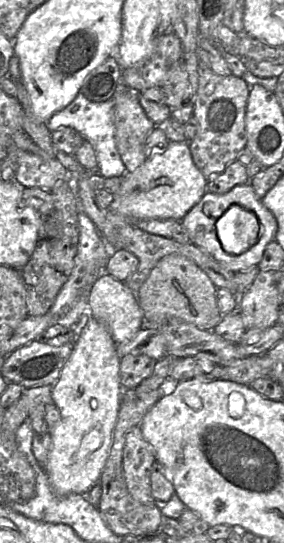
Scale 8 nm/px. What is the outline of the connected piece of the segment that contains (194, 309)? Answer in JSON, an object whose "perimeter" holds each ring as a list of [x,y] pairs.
{"perimeter":[[[170,254],[158,261],[136,296],[144,314],[144,324],[175,317],[212,331],[223,316],[217,305],[216,292],[217,287],[193,261],[179,254]]]}

